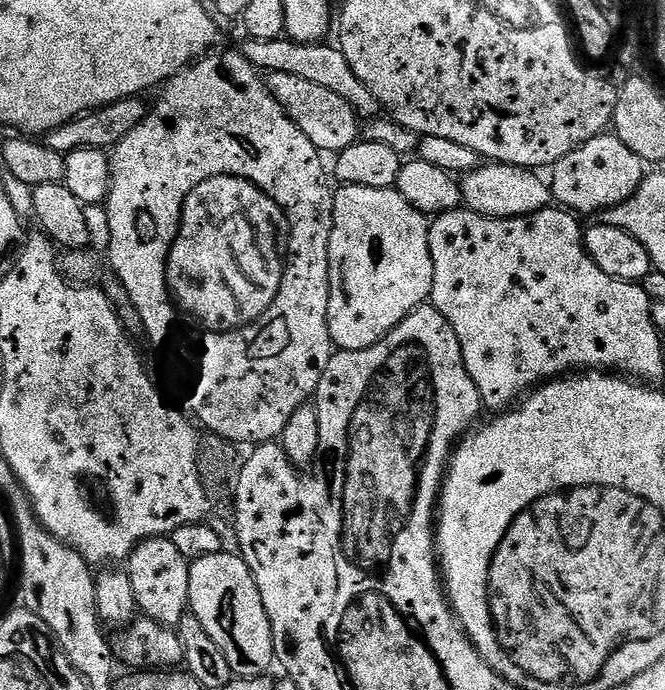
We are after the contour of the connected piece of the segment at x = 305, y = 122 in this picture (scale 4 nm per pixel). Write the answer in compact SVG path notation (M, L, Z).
M281 72L271 73L267 77L268 88L272 96L281 104L283 115L287 116L305 136L314 142L314 146L320 149L321 153L339 154L345 148L357 143L356 120L357 113L338 94L326 90L326 86L314 86L314 82L306 82L306 78L294 78L294 74L282 74Z

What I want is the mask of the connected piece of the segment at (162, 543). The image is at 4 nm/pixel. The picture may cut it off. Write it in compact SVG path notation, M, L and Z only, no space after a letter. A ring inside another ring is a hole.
M171 539L143 540L127 557L128 580L132 583L132 596L141 608L143 619L163 626L179 625L189 611L188 566L189 561L173 546Z

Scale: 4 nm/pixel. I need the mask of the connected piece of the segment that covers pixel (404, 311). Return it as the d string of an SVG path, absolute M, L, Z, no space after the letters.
M345 184L343 186L337 187L335 189L332 198L332 233L328 235L328 334L333 345L337 344L335 347L337 349L353 352L354 350L362 350L363 348L369 348L371 344L376 344L387 332L391 332L397 324L400 323L404 317L408 316L414 309L421 307L431 297L432 294L432 279L434 278L434 262L432 261L432 255L428 249L428 229L430 227L430 220L425 213L418 211L416 208L412 208L406 202L406 198L402 198L402 194L396 191L395 187L391 188L371 188L370 186L358 186L357 184Z

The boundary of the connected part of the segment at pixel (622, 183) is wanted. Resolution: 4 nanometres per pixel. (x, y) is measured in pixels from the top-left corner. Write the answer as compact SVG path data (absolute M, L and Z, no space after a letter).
M601 134L590 138L551 165L550 196L561 209L573 214L615 209L625 203L639 189L646 175L645 161L634 155L615 134Z

